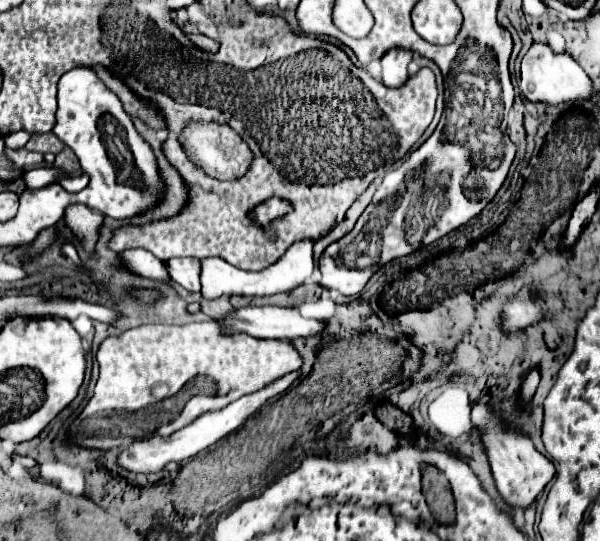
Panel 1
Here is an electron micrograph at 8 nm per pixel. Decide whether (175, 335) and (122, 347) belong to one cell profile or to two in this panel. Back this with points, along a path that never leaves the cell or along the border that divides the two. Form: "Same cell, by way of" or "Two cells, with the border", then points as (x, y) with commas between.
Same cell, by way of (156, 346)

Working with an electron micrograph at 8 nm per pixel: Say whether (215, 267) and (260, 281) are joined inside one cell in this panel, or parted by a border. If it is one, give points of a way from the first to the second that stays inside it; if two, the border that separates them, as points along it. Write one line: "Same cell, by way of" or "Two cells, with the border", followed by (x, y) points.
Same cell, by way of (236, 280)

